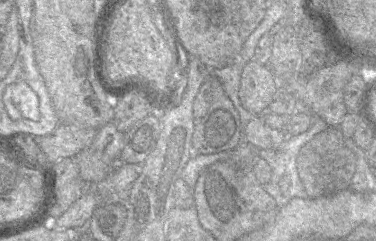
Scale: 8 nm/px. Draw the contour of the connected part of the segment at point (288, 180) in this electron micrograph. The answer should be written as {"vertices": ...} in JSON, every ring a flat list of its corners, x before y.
{"vertices":[[313,115,313,125,308,131,289,135,276,149,259,149,259,157,265,159,272,168,271,180,263,187,280,207,295,197,309,197,299,176,297,159,302,148,328,127,324,119]]}

